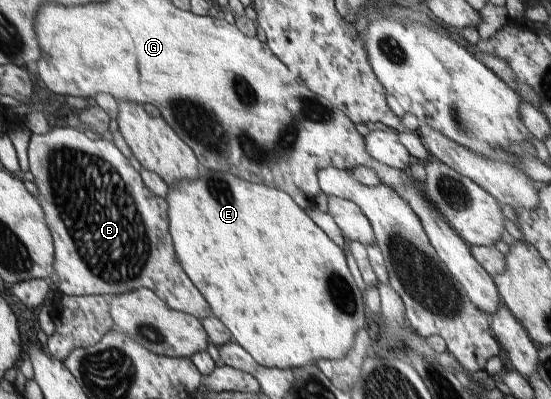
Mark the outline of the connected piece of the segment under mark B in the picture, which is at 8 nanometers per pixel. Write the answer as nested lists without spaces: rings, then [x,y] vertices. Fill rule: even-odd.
[[[83,127],[78,129],[53,129],[41,134],[32,134],[29,140],[27,148],[27,157],[30,162],[30,172],[34,176],[34,184],[36,185],[40,195],[38,195],[38,201],[46,213],[46,221],[48,221],[48,228],[53,239],[54,245],[54,280],[58,283],[58,291],[64,295],[70,296],[86,296],[102,294],[105,297],[112,295],[118,295],[118,293],[126,293],[126,291],[136,291],[136,289],[150,289],[158,295],[159,299],[162,299],[163,303],[166,303],[171,309],[192,315],[198,320],[205,319],[213,315],[210,305],[206,302],[206,299],[200,294],[200,291],[194,286],[194,283],[190,281],[188,275],[184,273],[182,265],[178,263],[176,259],[176,253],[174,253],[174,247],[171,245],[171,237],[168,233],[168,204],[166,200],[158,195],[154,195],[148,187],[144,184],[139,172],[132,167],[130,161],[122,155],[120,149],[115,147],[112,139],[108,136],[92,141],[88,139],[83,133]]]

